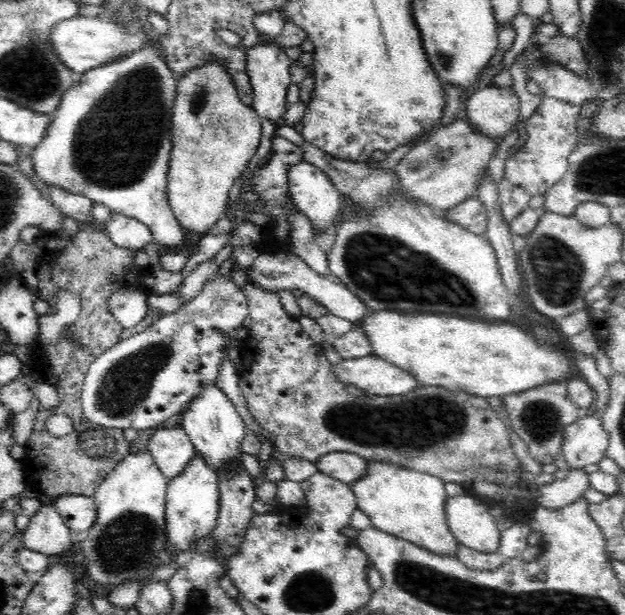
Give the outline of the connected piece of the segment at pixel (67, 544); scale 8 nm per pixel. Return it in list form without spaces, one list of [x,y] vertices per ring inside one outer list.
[[[43,500],[37,513],[23,531],[24,547],[46,556],[57,556],[71,549],[70,527],[63,521],[54,504]]]

